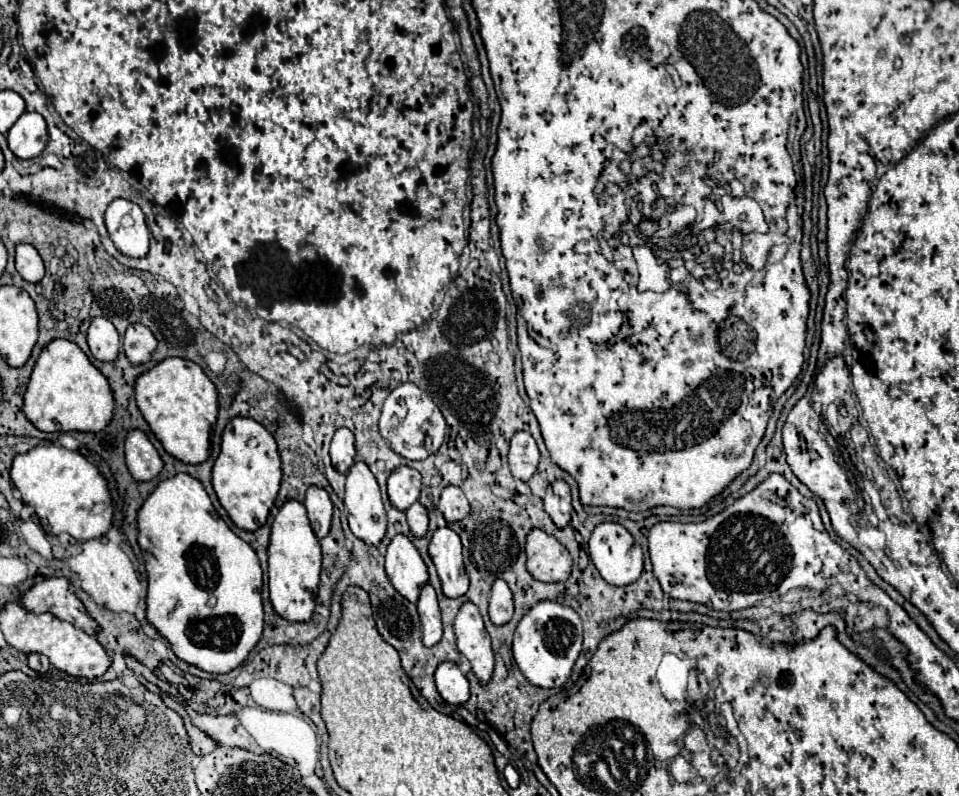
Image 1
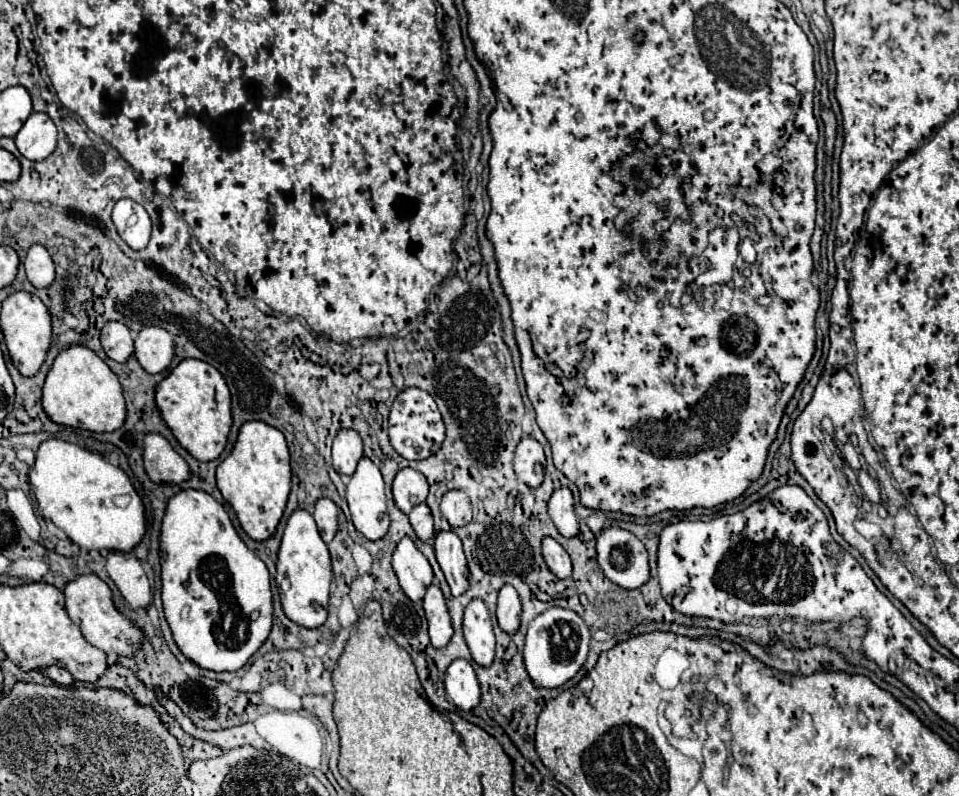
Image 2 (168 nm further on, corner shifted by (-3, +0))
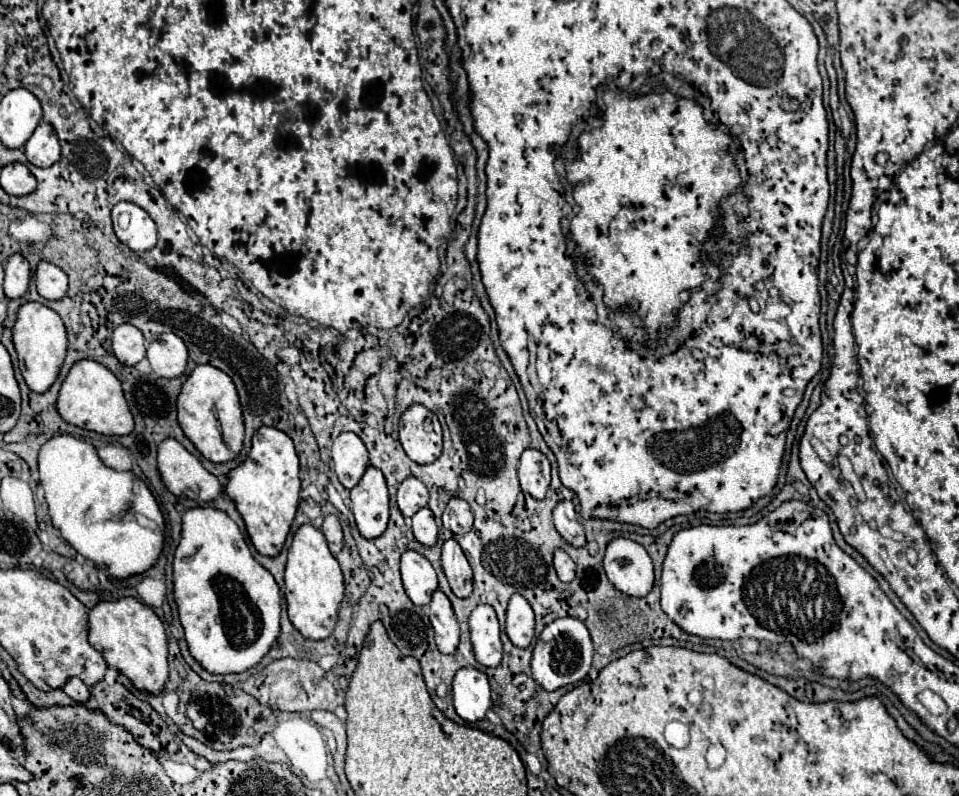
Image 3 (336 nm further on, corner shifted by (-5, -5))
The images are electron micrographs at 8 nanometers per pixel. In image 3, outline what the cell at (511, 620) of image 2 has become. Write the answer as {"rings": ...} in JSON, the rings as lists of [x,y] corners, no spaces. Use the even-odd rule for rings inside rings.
{"rings":[[[515,593],[507,607],[507,621],[505,621],[505,633],[517,647],[529,647],[533,633],[535,633],[535,615],[531,605],[525,601],[523,595]]]}

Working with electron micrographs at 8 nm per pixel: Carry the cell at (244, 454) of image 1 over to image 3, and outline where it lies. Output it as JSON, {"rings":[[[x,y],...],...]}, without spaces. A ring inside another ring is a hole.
{"rings":[[[261,427],[253,437],[249,457],[229,473],[229,481],[225,485],[225,493],[235,501],[247,525],[247,533],[261,555],[275,557],[281,553],[295,519],[299,491],[299,457],[291,437],[275,427]]]}

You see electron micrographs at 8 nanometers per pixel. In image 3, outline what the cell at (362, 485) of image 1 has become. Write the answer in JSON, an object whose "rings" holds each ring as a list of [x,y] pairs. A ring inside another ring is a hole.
{"rings":[[[367,467],[361,481],[351,489],[351,511],[359,533],[365,539],[375,539],[387,529],[389,493],[383,473]]]}

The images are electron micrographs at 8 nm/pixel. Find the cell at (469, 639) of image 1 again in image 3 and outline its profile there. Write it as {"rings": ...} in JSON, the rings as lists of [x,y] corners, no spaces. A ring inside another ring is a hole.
{"rings":[[[477,605],[469,617],[471,641],[475,649],[475,659],[485,667],[497,667],[501,663],[503,645],[501,645],[501,629],[493,607]]]}

